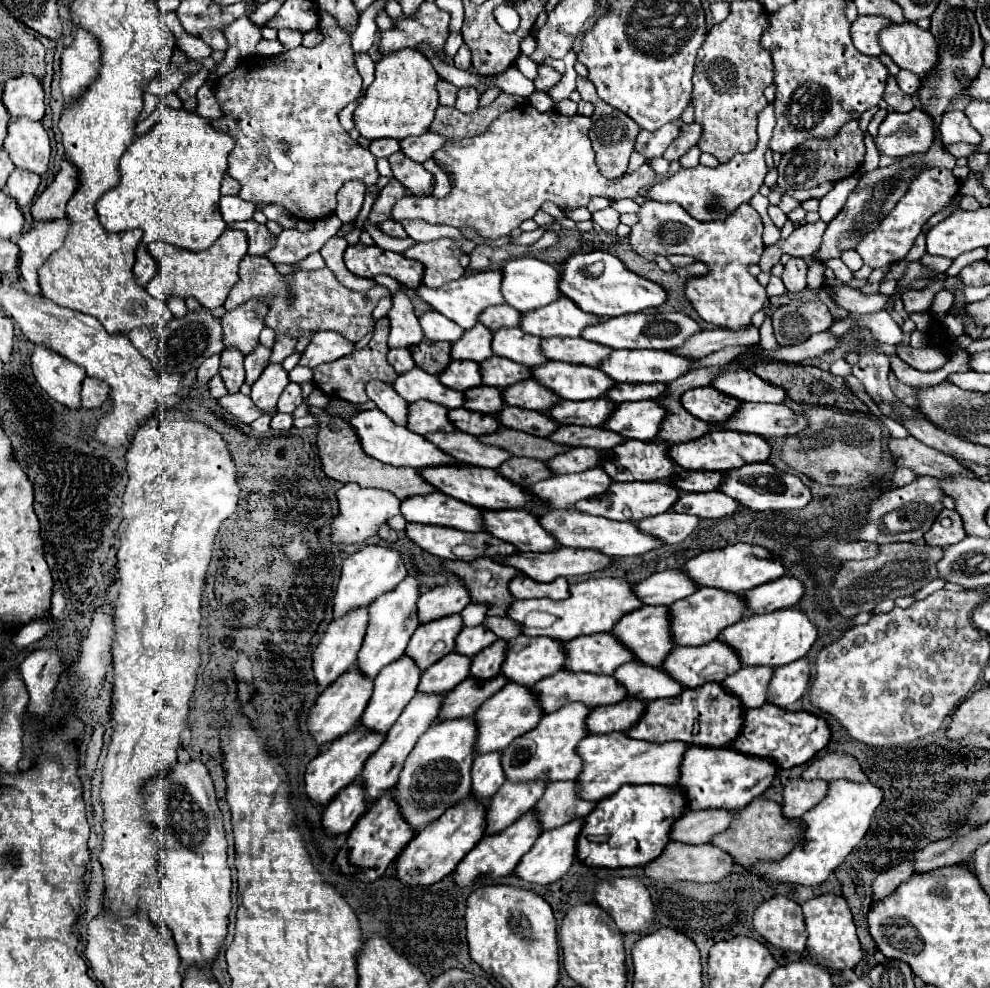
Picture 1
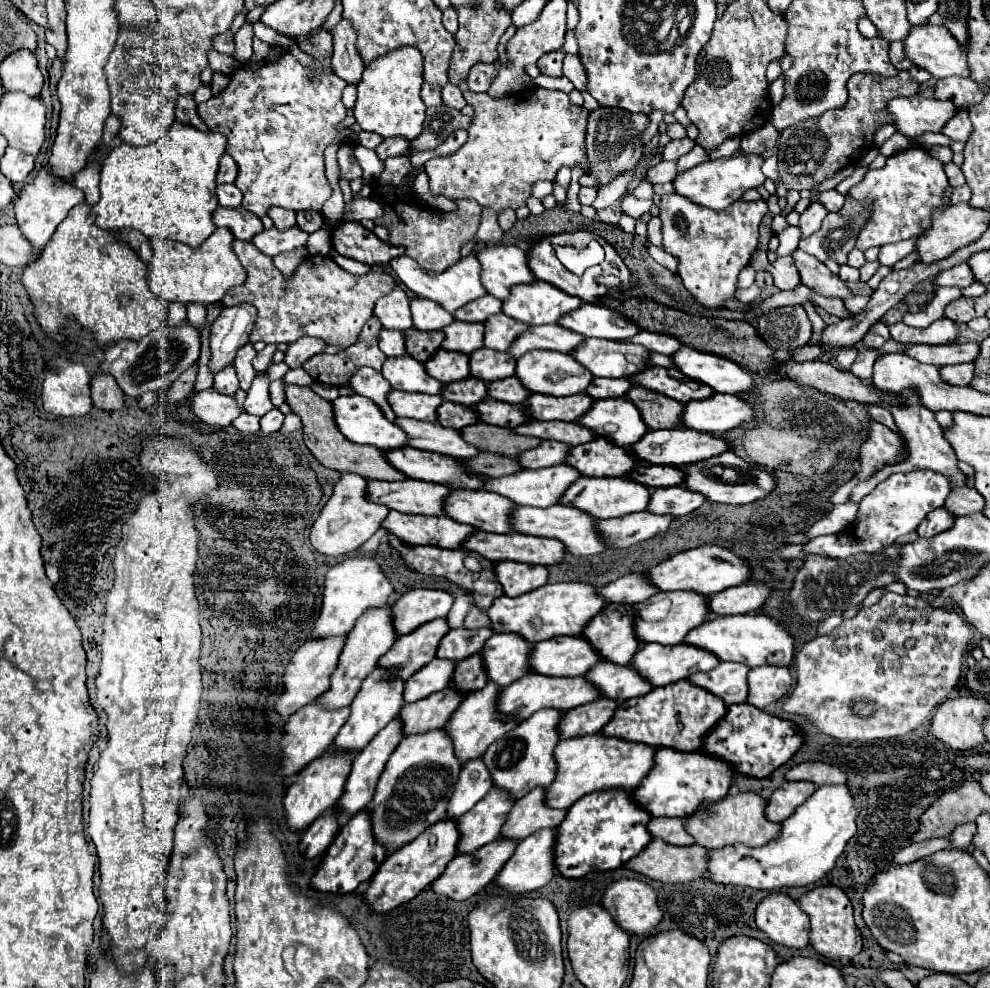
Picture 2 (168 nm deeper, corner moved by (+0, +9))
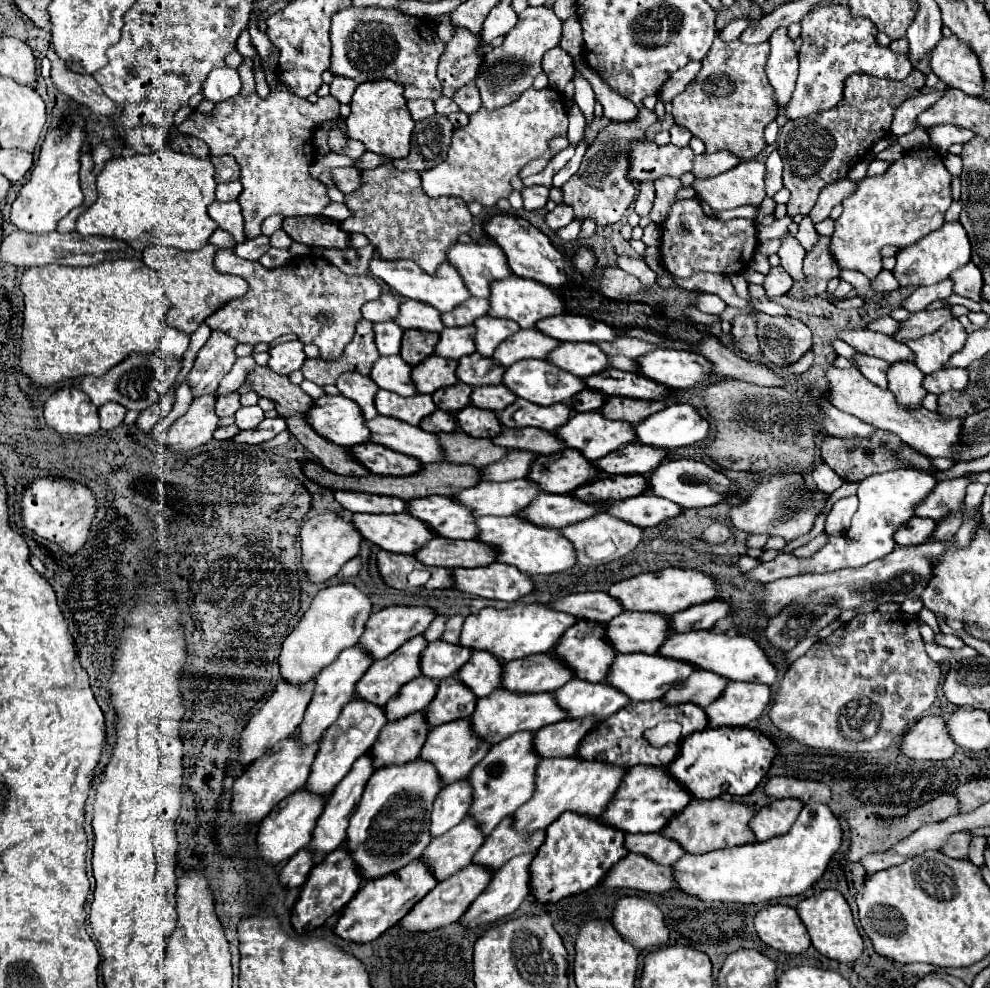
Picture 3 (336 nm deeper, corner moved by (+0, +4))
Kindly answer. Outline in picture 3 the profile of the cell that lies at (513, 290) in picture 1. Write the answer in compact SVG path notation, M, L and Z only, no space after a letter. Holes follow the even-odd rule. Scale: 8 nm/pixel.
M456 243L448 251L448 261L462 271L466 287L474 297L490 299L490 283L498 279L508 279L512 275L506 255L498 245L478 245L478 243Z

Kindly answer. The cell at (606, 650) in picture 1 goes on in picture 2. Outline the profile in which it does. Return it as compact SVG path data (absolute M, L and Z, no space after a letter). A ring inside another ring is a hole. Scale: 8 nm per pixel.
M550 638L538 642L530 650L530 672L544 676L584 676L596 662L602 662L598 652L582 638Z

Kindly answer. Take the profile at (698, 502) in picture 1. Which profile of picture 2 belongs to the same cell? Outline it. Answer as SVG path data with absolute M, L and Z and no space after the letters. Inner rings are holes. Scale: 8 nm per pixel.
M670 486L670 488L654 488L650 492L650 506L648 512L662 514L662 516L686 516L692 510L696 510L704 498L700 494L690 494L690 490L682 490L682 486Z

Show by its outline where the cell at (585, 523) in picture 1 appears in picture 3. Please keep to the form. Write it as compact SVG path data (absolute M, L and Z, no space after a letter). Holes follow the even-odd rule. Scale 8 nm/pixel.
M488 515L488 517L478 517L478 529L480 535L478 539L484 543L490 543L498 549L498 561L516 565L528 575L540 575L540 573L556 573L556 571L566 571L576 565L576 549L574 545L562 535L560 529L550 529L550 527L538 527L530 523L528 519L522 519L518 515L512 517L498 517L498 515Z

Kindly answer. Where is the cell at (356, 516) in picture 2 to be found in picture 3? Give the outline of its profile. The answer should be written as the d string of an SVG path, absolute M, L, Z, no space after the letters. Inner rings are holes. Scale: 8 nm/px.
M326 511L322 515L308 519L302 525L300 539L302 539L304 571L308 573L308 579L312 583L322 583L322 581L328 581L332 575L336 575L346 561L358 555L360 543L364 541L362 533L358 533L354 523L346 521L338 511Z

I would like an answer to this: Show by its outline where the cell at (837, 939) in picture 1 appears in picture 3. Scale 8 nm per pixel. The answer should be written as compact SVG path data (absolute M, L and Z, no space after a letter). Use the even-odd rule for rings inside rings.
M826 889L818 895L812 895L804 901L800 901L796 909L798 909L800 919L808 927L812 945L818 953L822 953L828 959L836 959L836 961L856 961L862 955L862 949L864 949L862 937L854 925L852 909L840 891Z

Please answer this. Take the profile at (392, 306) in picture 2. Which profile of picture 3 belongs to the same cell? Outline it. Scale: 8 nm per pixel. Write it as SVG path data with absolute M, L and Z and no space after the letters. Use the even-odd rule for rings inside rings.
M382 293L380 299L370 301L362 307L362 315L364 319L372 321L372 323L384 323L384 321L394 321L396 315L400 311L400 301L396 295L392 293Z

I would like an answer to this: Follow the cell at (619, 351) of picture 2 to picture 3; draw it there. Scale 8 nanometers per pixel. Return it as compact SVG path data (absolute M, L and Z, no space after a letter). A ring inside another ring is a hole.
M562 343L548 355L548 361L584 379L612 367L608 355L596 343Z

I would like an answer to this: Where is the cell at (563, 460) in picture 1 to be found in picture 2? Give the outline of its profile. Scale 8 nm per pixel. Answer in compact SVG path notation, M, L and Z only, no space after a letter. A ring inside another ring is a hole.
M544 440L540 442L540 446L536 446L534 450L526 450L526 454L520 454L520 458L516 460L522 468L528 470L536 470L536 468L546 468L546 466L556 466L562 464L566 454L568 454L568 446L562 442L554 442L554 440Z

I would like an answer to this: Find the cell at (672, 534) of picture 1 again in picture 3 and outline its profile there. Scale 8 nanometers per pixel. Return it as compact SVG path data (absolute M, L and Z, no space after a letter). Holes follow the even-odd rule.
M606 513L606 515L594 515L594 519L586 519L582 523L574 523L570 527L562 529L562 533L576 547L576 553L578 553L576 565L600 565L600 563L620 559L620 557L628 555L630 551L634 551L634 547L640 543L640 539L644 535L644 529L636 527L632 523L624 523L622 519L616 519Z

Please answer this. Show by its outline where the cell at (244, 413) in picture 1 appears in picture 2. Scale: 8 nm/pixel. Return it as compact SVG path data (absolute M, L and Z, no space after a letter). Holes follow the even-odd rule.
M214 388L196 392L190 406L198 422L206 426L230 426L230 422L242 412L236 406L236 400L216 392Z

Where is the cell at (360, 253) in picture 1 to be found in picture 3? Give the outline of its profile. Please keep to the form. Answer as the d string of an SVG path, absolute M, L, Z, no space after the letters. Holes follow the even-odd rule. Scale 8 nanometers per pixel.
M324 215L286 219L282 223L282 229L296 243L304 243L308 247L350 249L350 233L346 233L338 221L332 221Z

